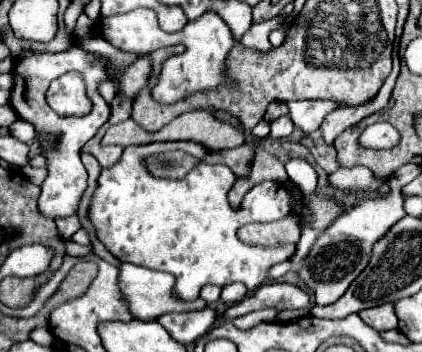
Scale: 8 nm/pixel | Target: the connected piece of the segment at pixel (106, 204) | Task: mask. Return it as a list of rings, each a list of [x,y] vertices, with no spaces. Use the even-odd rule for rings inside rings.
[[[196,141],[133,145],[124,149],[120,161],[113,167],[102,169],[98,191],[90,205],[90,219],[98,239],[120,261],[172,273],[176,277],[174,293],[184,301],[194,301],[208,283],[224,287],[226,283],[240,281],[248,291],[266,283],[268,269],[290,259],[296,245],[248,245],[238,239],[236,231],[246,223],[270,223],[286,217],[292,211],[292,195],[280,183],[263,181],[246,193],[240,211],[234,211],[228,203],[228,191],[238,177],[226,165],[200,163],[180,181],[148,175],[142,159],[170,149],[182,149],[196,157],[205,157],[208,153],[208,149]],[[174,217],[176,237],[170,229]]]

